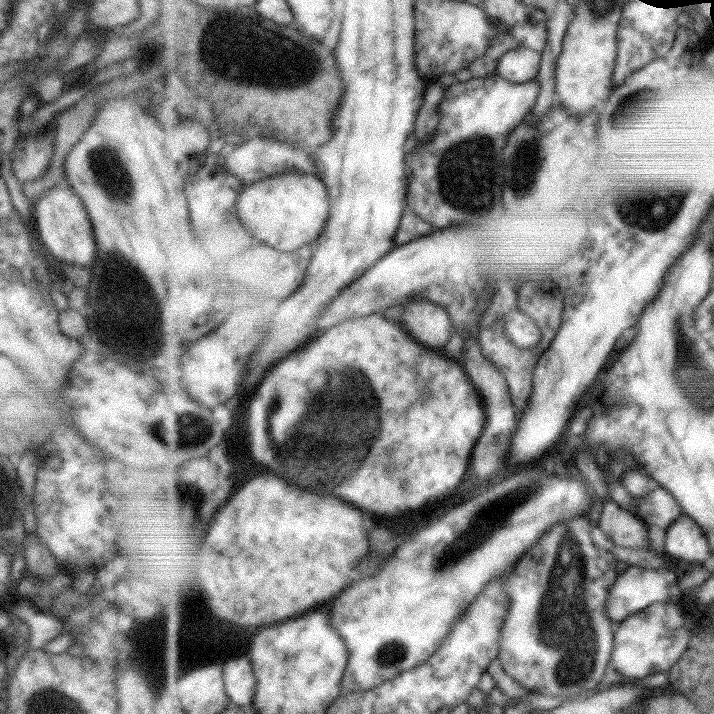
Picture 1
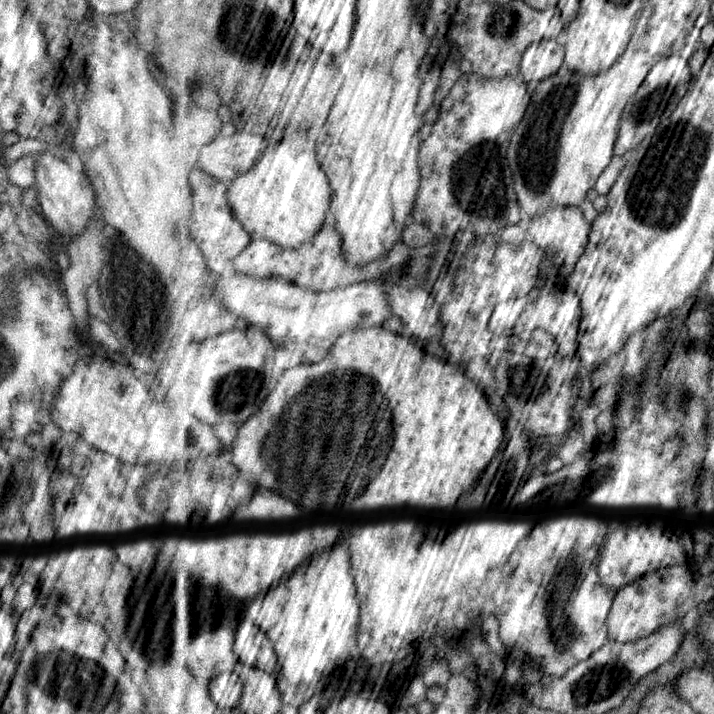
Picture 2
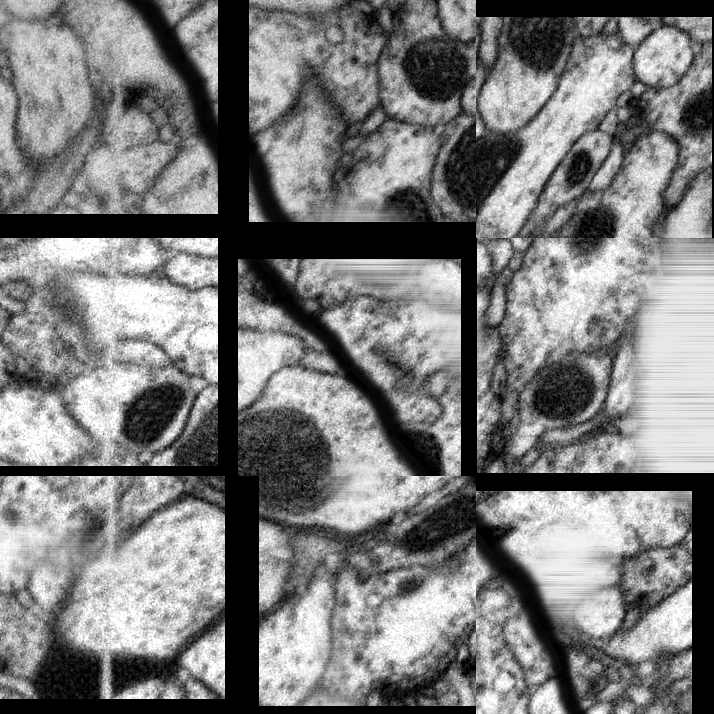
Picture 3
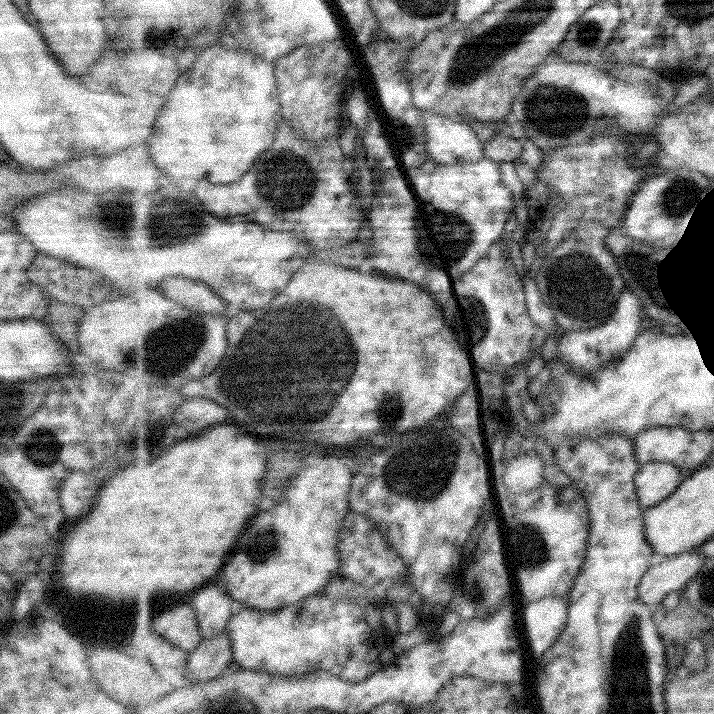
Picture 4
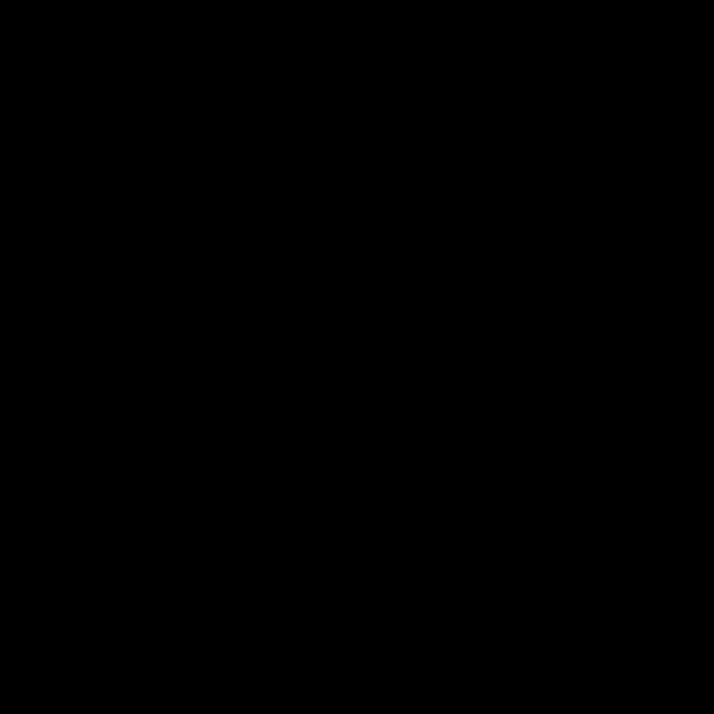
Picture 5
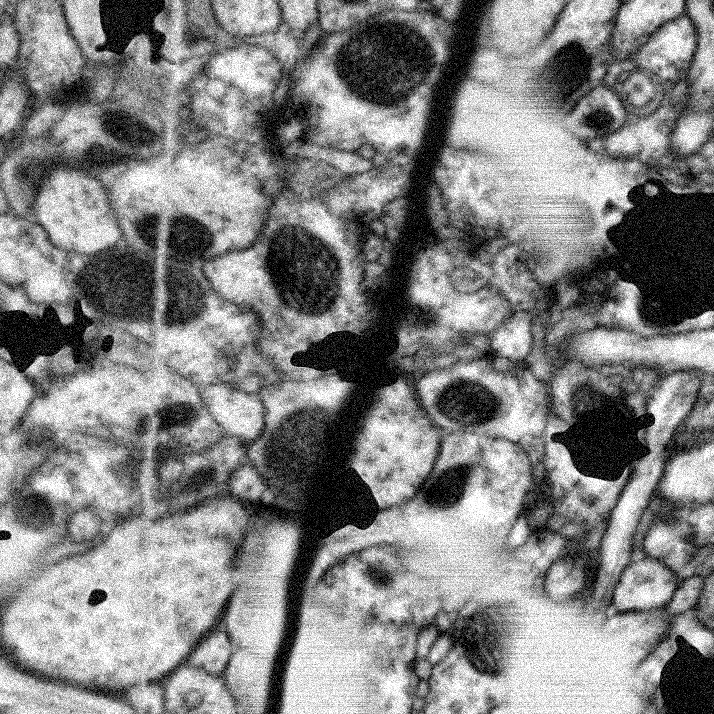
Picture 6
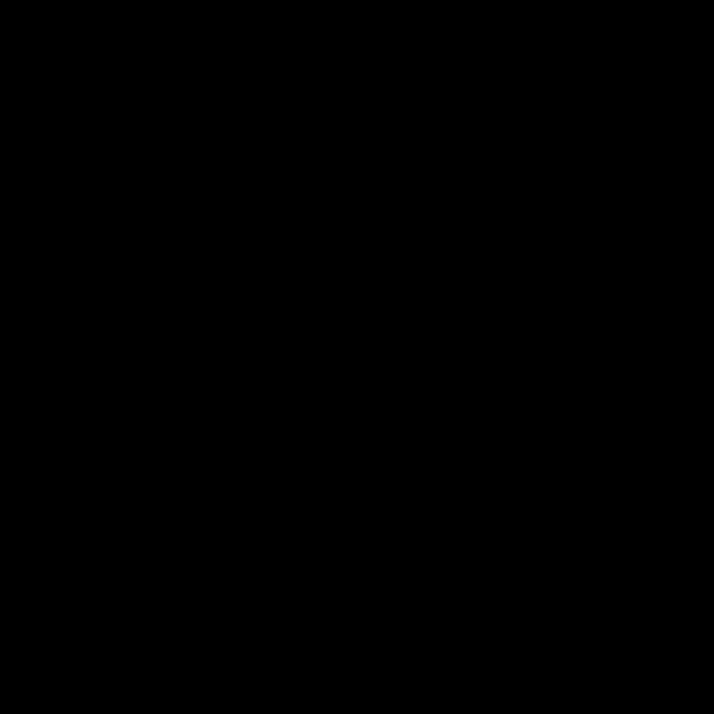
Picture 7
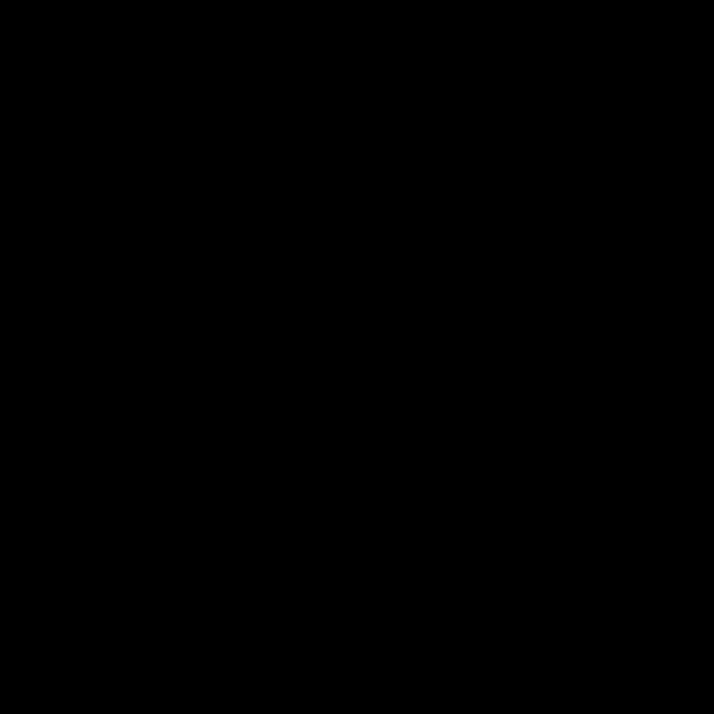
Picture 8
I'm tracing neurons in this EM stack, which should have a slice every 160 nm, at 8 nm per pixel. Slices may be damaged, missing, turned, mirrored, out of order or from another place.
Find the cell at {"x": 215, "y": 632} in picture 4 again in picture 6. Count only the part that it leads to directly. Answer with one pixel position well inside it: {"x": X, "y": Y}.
{"x": 214, "y": 653}

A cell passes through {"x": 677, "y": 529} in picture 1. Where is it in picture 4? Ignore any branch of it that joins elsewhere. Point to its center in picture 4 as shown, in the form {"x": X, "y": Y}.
{"x": 657, "y": 482}

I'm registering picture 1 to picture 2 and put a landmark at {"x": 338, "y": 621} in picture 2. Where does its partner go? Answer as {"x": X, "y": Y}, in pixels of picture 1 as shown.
{"x": 329, "y": 653}

